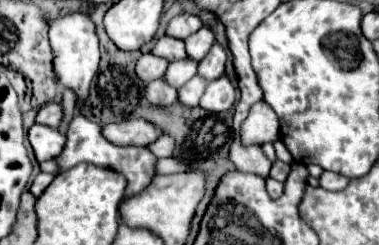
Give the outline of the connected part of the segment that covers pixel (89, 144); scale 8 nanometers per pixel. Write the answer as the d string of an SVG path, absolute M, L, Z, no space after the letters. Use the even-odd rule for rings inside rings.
M76 114L70 122L68 134L66 134L66 146L64 152L58 156L58 164L62 166L62 170L68 170L80 162L86 164L94 164L100 168L108 168L114 170L118 174L122 174L126 178L126 194L124 198L132 198L136 194L140 194L144 188L150 186L152 178L156 176L156 156L148 150L148 148L124 148L124 146L114 146L112 142L108 142L102 136L102 126L86 120L82 114Z

